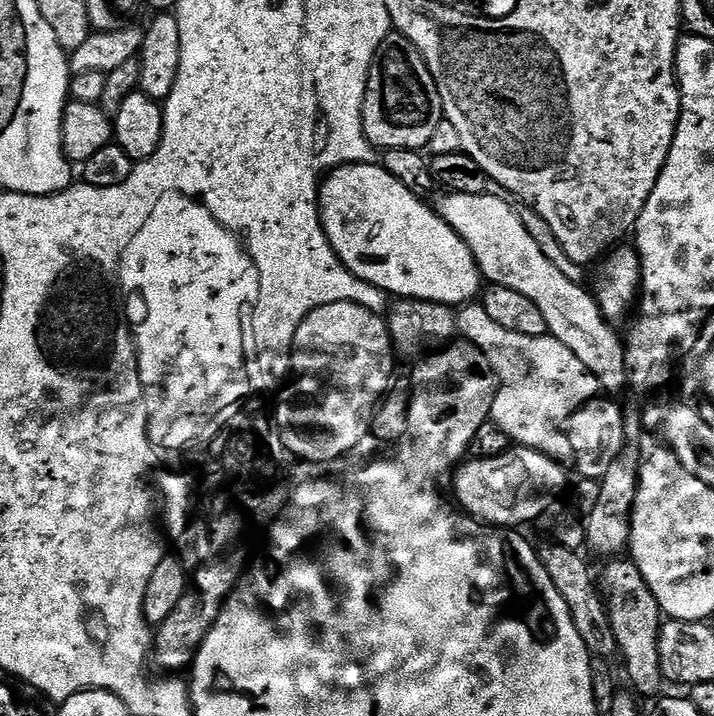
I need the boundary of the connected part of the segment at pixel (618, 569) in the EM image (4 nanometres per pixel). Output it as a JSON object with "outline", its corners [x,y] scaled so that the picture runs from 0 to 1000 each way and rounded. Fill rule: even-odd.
{"outline":[[[857,779],[847,788],[852,789],[846,793],[846,810],[843,804],[843,827],[849,834],[852,862],[854,874],[860,880],[866,916],[874,920],[880,950],[887,955],[884,959],[898,973],[913,972],[923,964],[924,955],[931,954],[922,919],[922,891],[927,870],[924,844],[885,781]]]}

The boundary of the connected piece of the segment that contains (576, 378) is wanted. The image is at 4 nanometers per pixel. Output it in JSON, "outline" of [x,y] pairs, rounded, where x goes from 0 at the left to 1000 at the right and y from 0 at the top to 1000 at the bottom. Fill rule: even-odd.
{"outline":[[[657,422],[639,436],[639,457],[643,468],[654,479],[669,483],[669,489],[681,494],[689,515],[695,518],[697,538],[689,561],[688,591],[709,601],[713,616],[721,617],[727,624],[745,626],[789,651],[794,649],[801,642],[801,630],[793,594],[796,585],[822,559],[836,557],[842,539],[832,522],[821,517],[817,506],[804,496],[804,489],[787,483],[787,478],[782,478],[772,466],[738,469],[721,465],[718,459],[710,459],[692,450],[672,422]]]}

